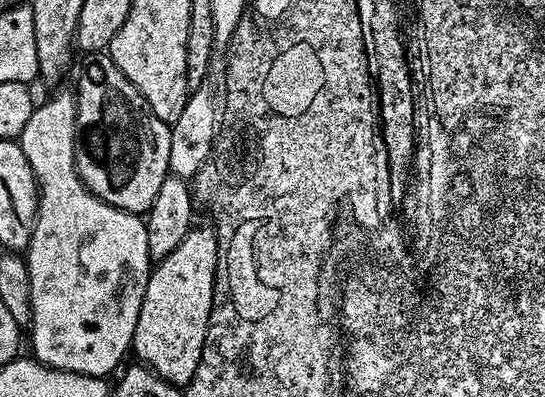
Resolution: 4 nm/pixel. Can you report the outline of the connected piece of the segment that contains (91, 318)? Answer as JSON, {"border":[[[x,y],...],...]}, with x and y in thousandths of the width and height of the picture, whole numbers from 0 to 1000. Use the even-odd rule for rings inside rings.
{"border":[[[138,234],[103,237],[90,257],[81,257],[61,275],[55,302],[48,302],[48,322],[33,350],[40,383],[48,383],[48,403],[55,403],[55,423],[66,446],[70,471],[70,506],[66,511],[66,557],[59,562],[59,592],[48,622],[48,657],[51,693],[55,695],[55,776],[59,778],[59,882],[68,912],[92,927],[106,927],[138,942],[156,942],[174,952],[191,952],[218,917],[242,879],[242,849],[246,826],[253,816],[253,786],[261,776],[261,756],[268,736],[272,693],[283,678],[283,662],[275,645],[275,615],[268,615],[268,584],[272,572],[266,552],[253,539],[240,539],[224,524],[209,524],[194,514],[180,494],[172,494],[154,471],[147,448],[147,431],[139,423],[139,242]]]}

